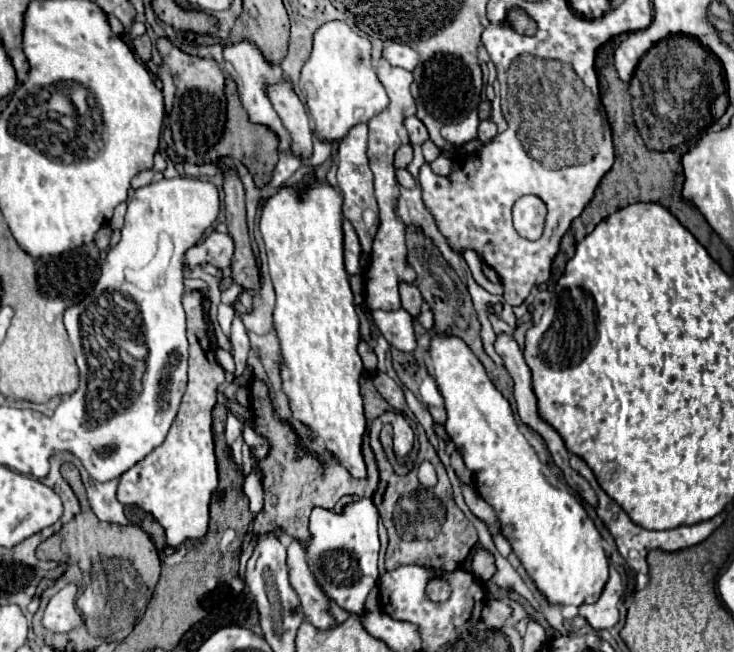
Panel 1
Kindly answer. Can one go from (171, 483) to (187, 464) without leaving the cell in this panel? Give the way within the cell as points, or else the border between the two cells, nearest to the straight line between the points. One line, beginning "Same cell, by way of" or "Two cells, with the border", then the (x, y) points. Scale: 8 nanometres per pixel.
Same cell, by way of (184, 477)

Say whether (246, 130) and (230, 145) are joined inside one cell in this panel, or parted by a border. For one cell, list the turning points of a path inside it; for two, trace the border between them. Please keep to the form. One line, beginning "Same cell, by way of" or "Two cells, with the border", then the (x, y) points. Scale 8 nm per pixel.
Same cell, by way of (237, 136)

